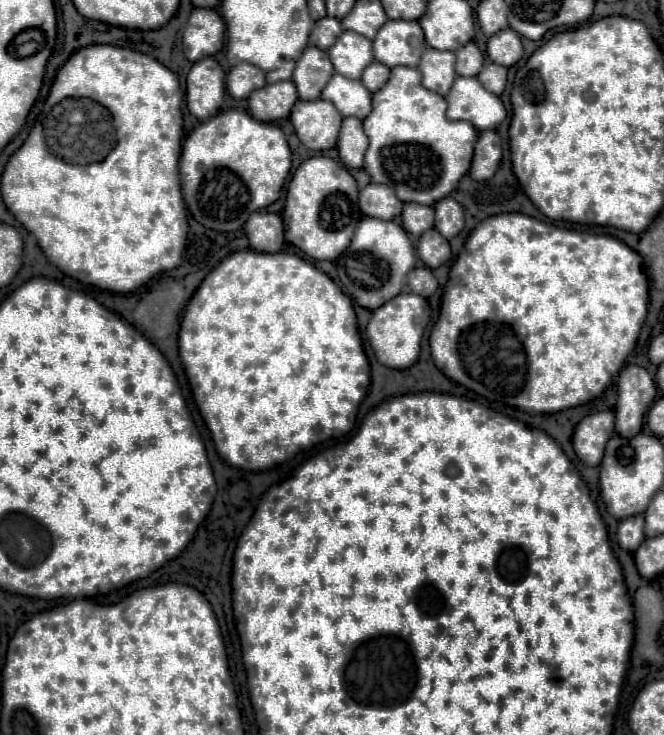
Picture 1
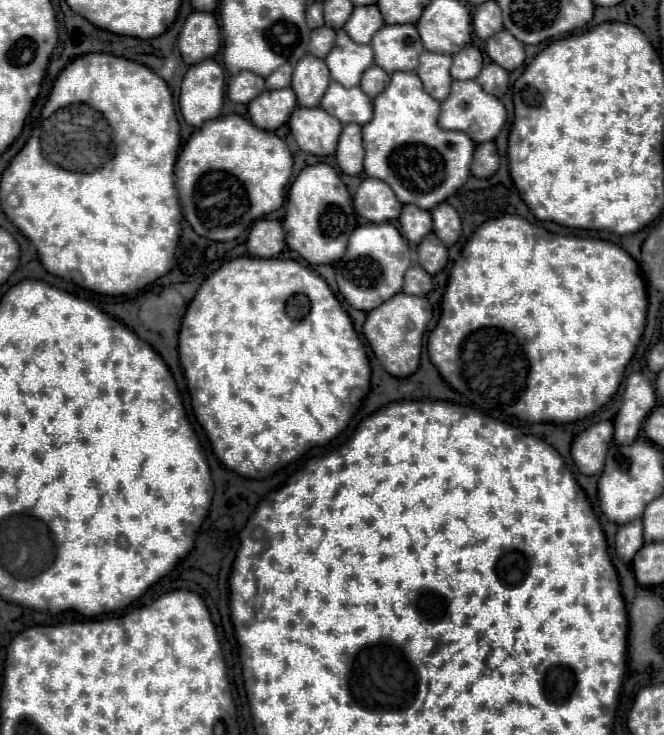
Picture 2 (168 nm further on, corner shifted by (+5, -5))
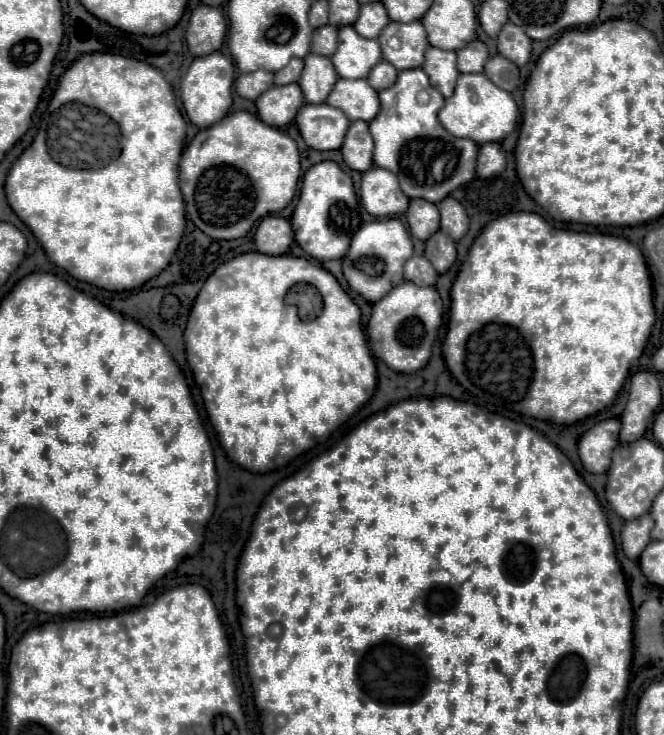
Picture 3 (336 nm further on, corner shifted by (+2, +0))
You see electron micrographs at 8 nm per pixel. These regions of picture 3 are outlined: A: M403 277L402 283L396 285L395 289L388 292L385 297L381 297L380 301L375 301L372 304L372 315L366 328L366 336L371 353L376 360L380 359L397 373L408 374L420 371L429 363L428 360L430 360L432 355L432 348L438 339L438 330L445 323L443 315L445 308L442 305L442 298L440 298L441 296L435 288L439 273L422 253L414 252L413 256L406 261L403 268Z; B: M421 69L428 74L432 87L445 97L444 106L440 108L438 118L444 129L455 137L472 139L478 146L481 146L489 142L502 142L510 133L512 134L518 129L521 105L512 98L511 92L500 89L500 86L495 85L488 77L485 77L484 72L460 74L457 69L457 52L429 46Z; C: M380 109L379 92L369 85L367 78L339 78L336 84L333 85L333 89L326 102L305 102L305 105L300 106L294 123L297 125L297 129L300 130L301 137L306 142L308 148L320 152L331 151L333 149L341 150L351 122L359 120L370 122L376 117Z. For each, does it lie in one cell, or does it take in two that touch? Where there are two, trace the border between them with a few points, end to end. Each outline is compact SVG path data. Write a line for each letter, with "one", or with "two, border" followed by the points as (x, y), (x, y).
A: two, border (404, 280), (411, 280), (419, 285), (434, 286)
B: two, border (460, 74), (455, 82), (453, 92), (445, 99)
C: two, border (324, 102), (339, 108), (350, 122)

